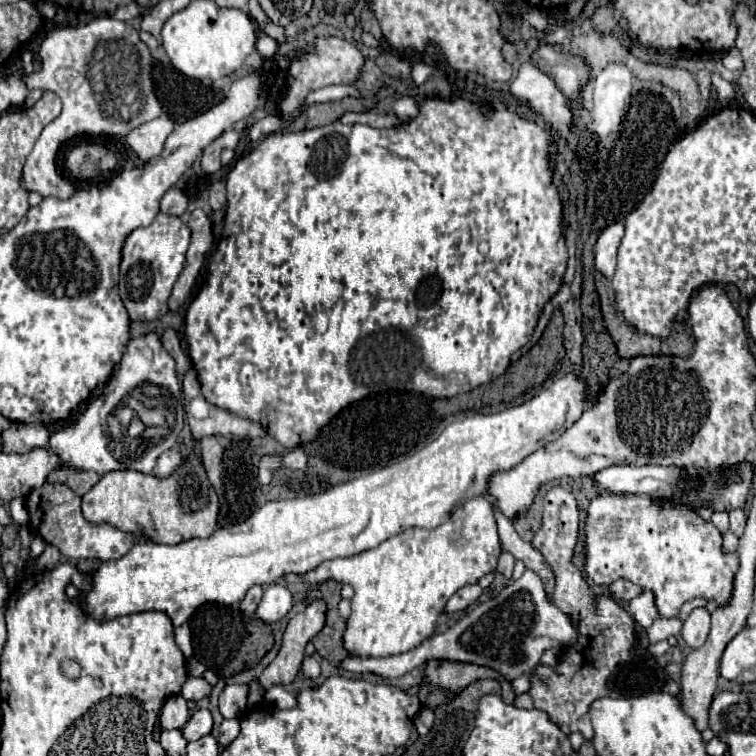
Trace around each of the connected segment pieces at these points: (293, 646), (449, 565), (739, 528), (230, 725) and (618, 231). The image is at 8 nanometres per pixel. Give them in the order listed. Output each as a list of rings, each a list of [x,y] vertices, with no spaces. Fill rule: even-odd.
[[[311,602],[303,612],[295,614],[285,632],[277,658],[263,670],[259,684],[269,690],[275,684],[287,686],[295,680],[305,658],[305,644],[325,626],[325,602]]]
[[[471,498],[453,510],[451,518],[433,528],[409,528],[397,536],[387,538],[379,546],[365,550],[361,554],[349,558],[327,560],[309,574],[287,574],[287,582],[325,582],[337,580],[341,584],[349,584],[355,590],[351,600],[351,616],[347,620],[347,630],[343,634],[344,648],[357,658],[383,658],[391,654],[403,654],[417,648],[423,640],[427,640],[435,632],[437,618],[445,608],[445,602],[453,592],[457,592],[465,584],[475,584],[481,576],[489,574],[497,566],[497,558],[501,554],[501,544],[497,536],[497,524],[493,518],[493,510],[485,498]]]
[[[731,510],[729,512],[729,522],[731,522],[731,526],[729,526],[729,530],[739,538],[741,534],[743,534],[743,530],[745,530],[745,514],[743,514],[743,510]]]
[[[237,718],[223,720],[219,726],[219,744],[229,746],[229,742],[233,742],[233,738],[237,738],[237,734],[239,734],[239,720]]]
[[[615,222],[611,226],[607,226],[597,242],[595,242],[595,268],[611,278],[615,274],[615,266],[617,266],[617,248],[619,248],[619,242],[621,242],[621,234],[623,234],[623,224],[621,222]]]

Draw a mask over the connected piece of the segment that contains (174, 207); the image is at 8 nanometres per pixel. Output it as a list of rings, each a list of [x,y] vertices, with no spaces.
[[[171,188],[161,198],[161,212],[171,216],[181,216],[187,210],[187,198],[179,188]]]

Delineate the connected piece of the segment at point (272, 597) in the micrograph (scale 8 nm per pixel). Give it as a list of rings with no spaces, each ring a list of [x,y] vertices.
[[[271,584],[265,588],[265,594],[257,606],[257,616],[271,624],[271,622],[277,622],[281,620],[293,606],[293,600],[291,600],[291,592],[281,586],[281,584]]]

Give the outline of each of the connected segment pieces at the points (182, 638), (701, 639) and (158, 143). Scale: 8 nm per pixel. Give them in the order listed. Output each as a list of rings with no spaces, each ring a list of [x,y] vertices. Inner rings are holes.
[[[187,624],[175,628],[175,642],[181,648],[181,652],[189,658],[191,656],[191,634],[189,634],[189,626]]]
[[[695,608],[683,622],[681,636],[691,648],[699,648],[705,644],[705,638],[709,636],[709,628],[711,628],[709,620],[711,620],[711,614],[707,612],[707,608]]]
[[[159,116],[155,120],[143,122],[141,126],[133,128],[127,134],[127,144],[137,152],[137,156],[147,162],[149,158],[155,158],[161,154],[161,146],[165,144],[165,138],[169,136],[169,130],[173,130],[173,120],[169,116]]]

